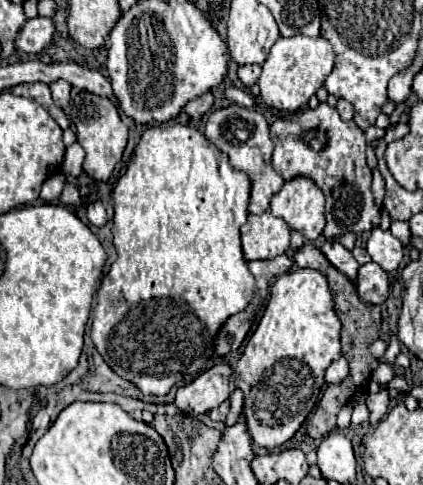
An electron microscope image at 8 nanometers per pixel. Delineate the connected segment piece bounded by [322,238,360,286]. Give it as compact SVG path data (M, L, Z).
M338 238L334 240L328 240L324 246L322 246L322 254L326 256L326 260L336 268L340 270L342 274L346 274L346 278L356 286L358 284L358 262L354 260L352 252L344 250L344 246L340 244Z

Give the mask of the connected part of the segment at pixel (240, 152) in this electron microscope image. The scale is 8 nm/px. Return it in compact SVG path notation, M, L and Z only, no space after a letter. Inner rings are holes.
M236 104L224 108L224 110L216 110L208 116L208 122L206 122L206 128L204 128L204 134L206 138L218 146L220 150L224 150L228 156L230 156L230 164L236 168L236 170L244 170L248 176L250 176L250 182L252 182L252 192L250 192L250 206L248 210L252 214L262 214L270 208L270 200L274 194L278 194L278 190L284 186L284 178L272 168L272 152L274 152L274 144L268 136L268 122L266 118L256 112L256 110L248 110L248 108L240 108ZM228 122L246 122L250 124L250 136L244 144L232 144L224 134L222 134L222 124L228 124Z

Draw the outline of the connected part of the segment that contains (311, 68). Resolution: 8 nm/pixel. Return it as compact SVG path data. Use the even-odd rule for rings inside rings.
M296 34L290 38L280 36L274 42L274 46L262 66L262 74L258 80L260 96L270 108L276 108L282 112L302 110L308 106L310 96L316 94L316 90L324 84L324 80L328 78L332 68L334 68L334 50L326 38L322 38L322 36L308 38L302 34Z

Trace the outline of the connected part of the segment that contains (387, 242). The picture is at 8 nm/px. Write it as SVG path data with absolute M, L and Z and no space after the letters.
M380 226L372 228L372 232L366 240L366 250L368 250L372 262L380 264L386 272L398 270L404 260L402 242L398 238L394 238L390 230L382 230Z

